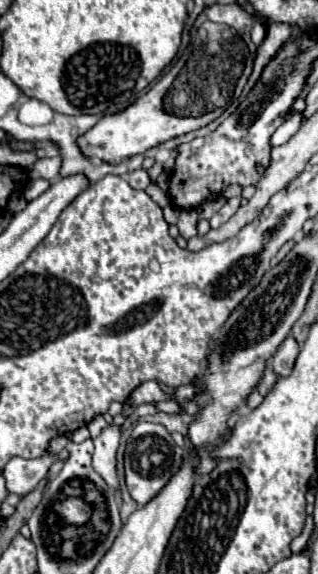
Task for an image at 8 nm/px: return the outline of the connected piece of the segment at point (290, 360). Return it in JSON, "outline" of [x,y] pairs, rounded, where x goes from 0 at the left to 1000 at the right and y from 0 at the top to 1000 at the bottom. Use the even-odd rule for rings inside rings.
{"outline":[[[909,585],[909,589],[877,603],[877,610],[871,610],[865,620],[858,620],[858,634],[852,634],[858,648],[865,648],[871,655],[909,655],[915,645],[921,645],[928,627],[934,627],[934,617],[940,617],[940,599],[928,596],[921,585]]]}

